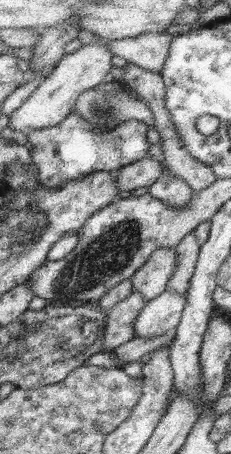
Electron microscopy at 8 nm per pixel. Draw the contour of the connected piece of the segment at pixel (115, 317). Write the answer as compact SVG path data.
M133 292L107 312L102 352L111 352L119 345L137 337L134 322L144 309L144 305L146 305L144 296L138 292Z

